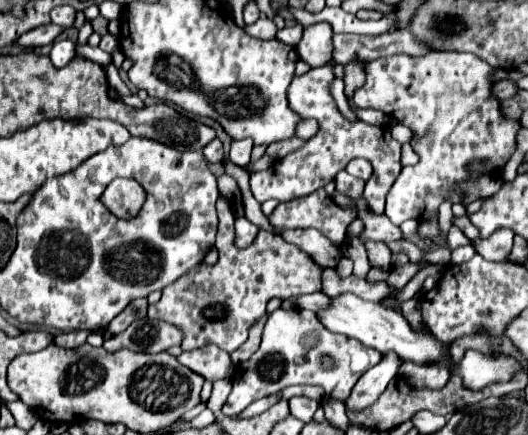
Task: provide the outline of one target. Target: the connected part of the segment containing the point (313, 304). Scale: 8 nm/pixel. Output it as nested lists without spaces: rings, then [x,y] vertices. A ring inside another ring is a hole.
[[[308,293],[308,295],[302,295],[298,297],[295,306],[298,309],[312,309],[312,311],[322,311],[326,307],[330,307],[332,303],[332,297],[328,297],[326,293]]]

